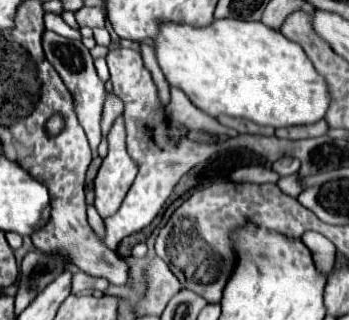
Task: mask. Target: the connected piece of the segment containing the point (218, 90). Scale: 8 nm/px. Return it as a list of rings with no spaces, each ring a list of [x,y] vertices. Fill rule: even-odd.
[[[215,19],[205,29],[163,25],[155,37],[157,61],[169,81],[211,117],[229,115],[269,127],[313,125],[329,109],[331,93],[305,49],[261,21]]]

